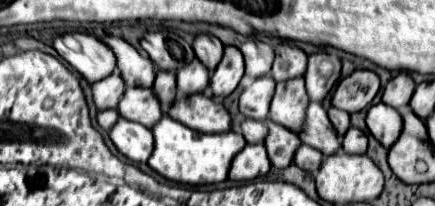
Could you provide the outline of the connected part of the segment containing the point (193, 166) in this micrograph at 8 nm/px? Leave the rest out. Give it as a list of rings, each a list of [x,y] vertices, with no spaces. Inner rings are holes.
[[[163,116],[151,128],[151,132],[155,136],[155,150],[147,164],[167,180],[173,180],[179,184],[193,184],[193,186],[223,182],[227,178],[231,160],[247,144],[243,134],[239,132],[229,130],[229,132],[219,132],[219,134],[203,134],[203,132],[195,132],[187,128],[185,124],[169,116]]]

